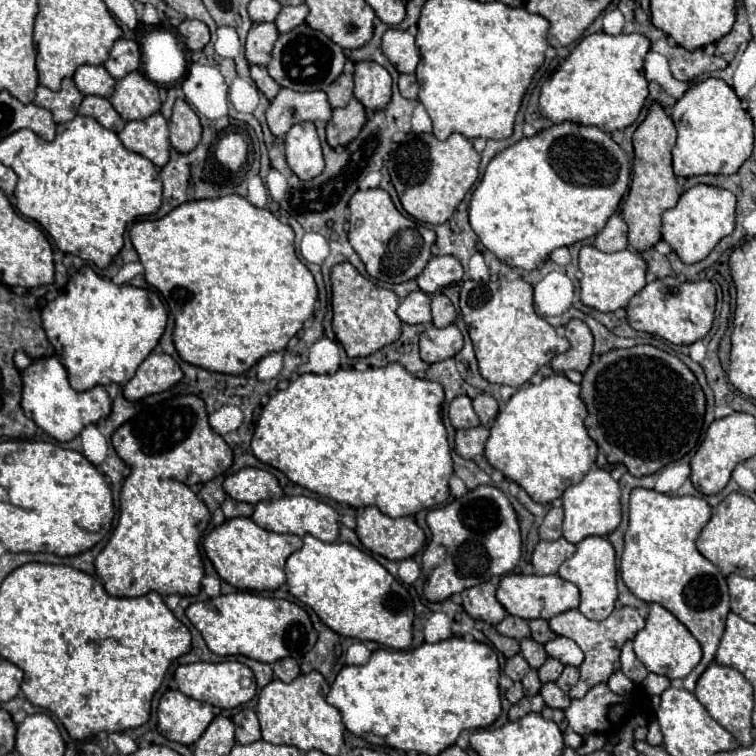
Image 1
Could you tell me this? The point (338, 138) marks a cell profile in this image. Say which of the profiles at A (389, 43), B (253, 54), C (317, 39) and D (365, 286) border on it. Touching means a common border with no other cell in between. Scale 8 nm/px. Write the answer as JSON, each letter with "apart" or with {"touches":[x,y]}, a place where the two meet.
{"A":"apart","B":"apart","C":"apart","D":"apart"}

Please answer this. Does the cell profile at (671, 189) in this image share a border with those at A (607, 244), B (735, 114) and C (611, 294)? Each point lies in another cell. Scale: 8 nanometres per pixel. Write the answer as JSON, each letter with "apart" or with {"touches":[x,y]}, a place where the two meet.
{"A":{"touches":[626,229]},"B":{"touches":[673,147]},"C":{"touches":[635,250]}}

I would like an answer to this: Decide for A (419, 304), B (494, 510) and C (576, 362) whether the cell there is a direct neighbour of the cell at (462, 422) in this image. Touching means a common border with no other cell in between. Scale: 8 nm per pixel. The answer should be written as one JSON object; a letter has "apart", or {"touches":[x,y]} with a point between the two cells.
{"A":"apart","B":"apart","C":"apart"}

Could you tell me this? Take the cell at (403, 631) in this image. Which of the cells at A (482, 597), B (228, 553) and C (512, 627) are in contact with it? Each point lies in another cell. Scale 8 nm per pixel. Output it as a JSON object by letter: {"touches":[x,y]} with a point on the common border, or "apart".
{"A":"apart","B":{"touches":[287,559]},"C":"apart"}

